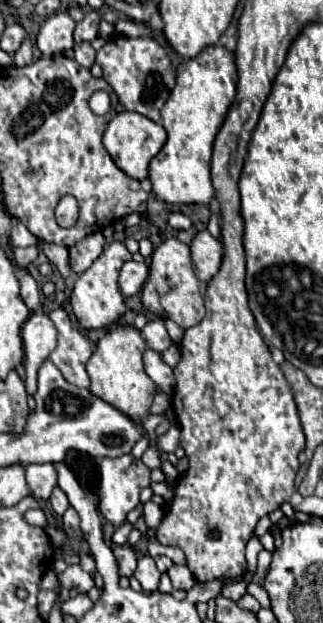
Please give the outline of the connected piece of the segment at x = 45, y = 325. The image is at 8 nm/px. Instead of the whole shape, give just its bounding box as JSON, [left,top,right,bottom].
[22,314,56,396]

